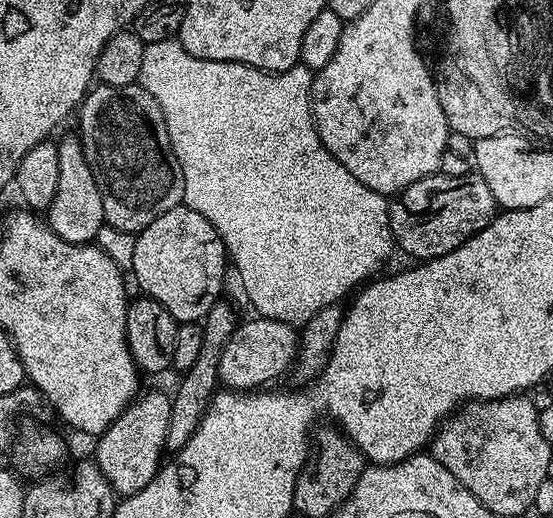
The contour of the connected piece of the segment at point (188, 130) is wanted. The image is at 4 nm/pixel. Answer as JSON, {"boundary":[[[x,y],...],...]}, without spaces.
{"boundary":[[[172,38],[146,44],[144,59],[140,61],[138,83],[145,91],[152,93],[156,105],[160,105],[160,113],[168,129],[170,144],[182,170],[184,181],[182,203],[196,209],[196,213],[200,213],[200,217],[208,220],[212,229],[220,233],[220,241],[226,246],[229,262],[240,269],[245,288],[248,289],[249,306],[258,310],[255,312],[261,318],[291,325],[307,323],[309,319],[316,317],[316,313],[320,313],[320,309],[335,306],[342,301],[338,299],[345,300],[346,291],[353,292],[359,285],[377,276],[381,272],[378,270],[389,261],[390,254],[395,254],[396,244],[390,228],[390,205],[387,196],[368,189],[368,185],[356,181],[356,177],[352,177],[352,173],[348,173],[348,169],[344,169],[344,165],[340,165],[340,161],[336,161],[336,157],[332,157],[332,153],[328,153],[328,149],[320,141],[318,130],[314,128],[314,114],[310,108],[314,72],[307,67],[299,65],[287,71],[272,72],[261,71],[243,63],[208,61],[192,57],[192,53],[184,50],[177,38]]]}

